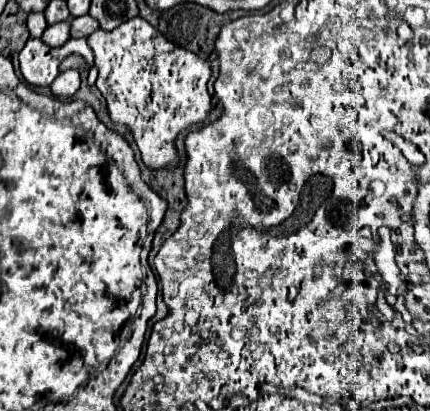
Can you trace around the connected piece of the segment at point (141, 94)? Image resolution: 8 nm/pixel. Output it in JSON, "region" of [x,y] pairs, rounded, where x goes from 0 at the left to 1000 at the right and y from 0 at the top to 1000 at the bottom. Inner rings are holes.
{"region":[[[326,39],[279,58],[260,78],[214,78],[205,107],[219,127],[219,156],[233,170],[223,209],[251,248],[256,287],[288,297],[307,316],[344,409],[405,404],[414,394],[405,336],[442,302],[470,297],[488,273],[488,229],[479,214],[488,156],[451,127],[391,102]]]}

